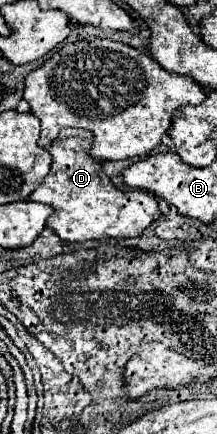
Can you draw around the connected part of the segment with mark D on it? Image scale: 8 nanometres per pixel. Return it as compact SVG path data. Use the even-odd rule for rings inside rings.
M64 128L52 142L52 168L32 194L30 200L50 204L54 208L46 226L52 228L64 242L86 242L104 236L110 238L134 238L140 236L152 220L158 220L158 200L150 192L142 190L118 190L104 174L100 162L90 158L92 134L80 128Z

